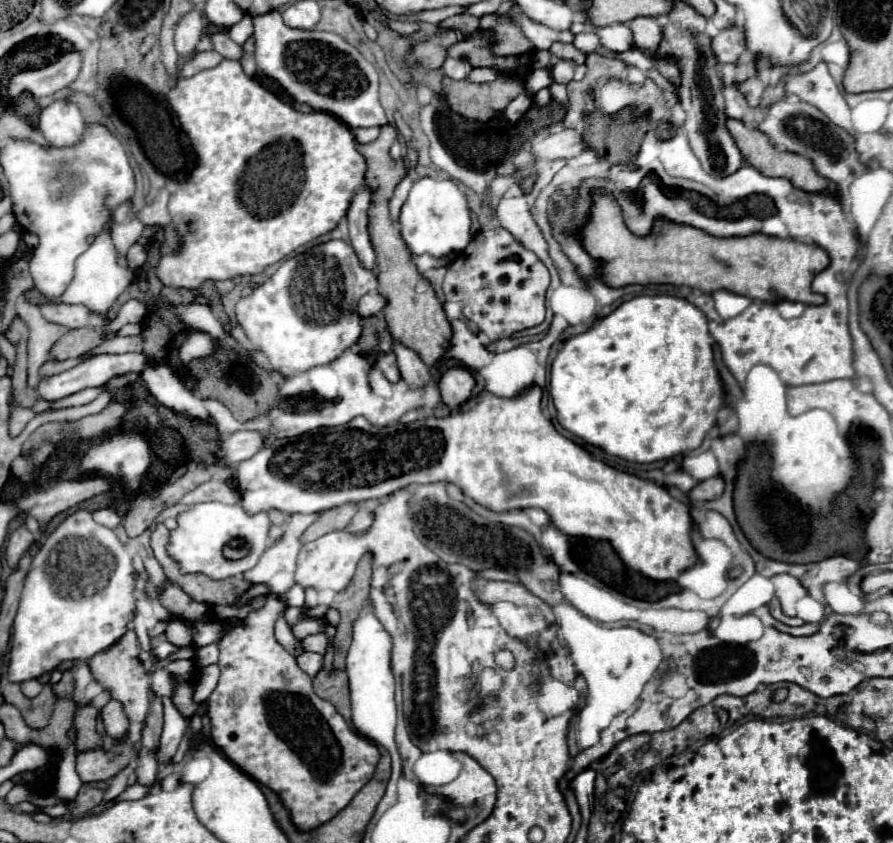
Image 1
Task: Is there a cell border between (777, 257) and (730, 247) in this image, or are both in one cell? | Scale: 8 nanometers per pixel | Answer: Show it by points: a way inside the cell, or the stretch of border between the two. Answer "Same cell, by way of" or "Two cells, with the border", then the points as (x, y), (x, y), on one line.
Same cell, by way of (754, 248)

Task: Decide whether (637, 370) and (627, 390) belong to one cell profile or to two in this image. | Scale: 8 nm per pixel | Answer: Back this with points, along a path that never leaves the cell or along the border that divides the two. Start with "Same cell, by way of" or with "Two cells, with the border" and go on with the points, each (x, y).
Same cell, by way of (629, 389)

